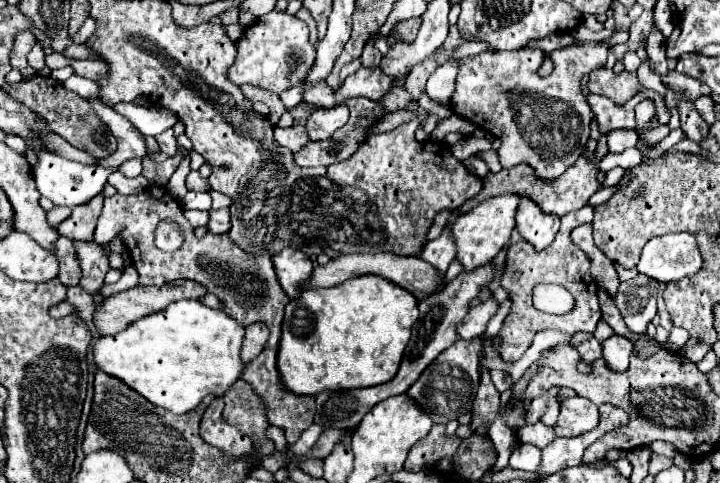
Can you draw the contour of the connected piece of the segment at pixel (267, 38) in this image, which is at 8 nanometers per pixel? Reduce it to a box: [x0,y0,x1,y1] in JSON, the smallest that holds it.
[228,12,316,94]

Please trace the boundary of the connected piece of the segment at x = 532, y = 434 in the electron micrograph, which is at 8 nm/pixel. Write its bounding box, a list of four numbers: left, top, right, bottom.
[520,422,554,450]

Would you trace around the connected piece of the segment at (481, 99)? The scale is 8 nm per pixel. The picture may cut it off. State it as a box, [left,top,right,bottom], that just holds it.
[452,42,608,180]

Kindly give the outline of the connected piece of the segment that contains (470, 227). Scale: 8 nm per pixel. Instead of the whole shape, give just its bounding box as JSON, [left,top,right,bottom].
[452,194,520,270]

